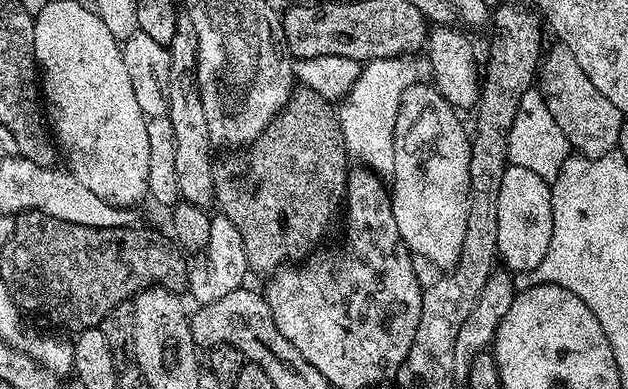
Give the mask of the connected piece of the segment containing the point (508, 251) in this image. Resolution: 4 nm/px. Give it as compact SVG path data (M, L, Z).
M506 164L503 171L503 183L499 183L499 243L497 244L498 258L505 261L504 268L513 275L532 274L539 263L547 255L553 238L553 190L550 182L544 181L535 171L527 171L527 167Z

